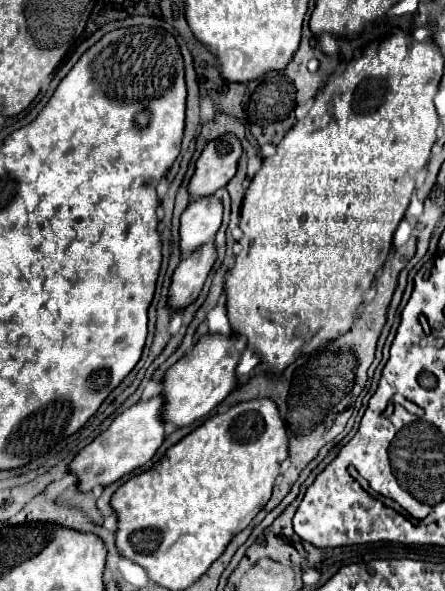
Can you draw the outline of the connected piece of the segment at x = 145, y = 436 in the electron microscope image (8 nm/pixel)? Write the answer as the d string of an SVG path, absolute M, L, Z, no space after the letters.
M151 397L145 403L137 403L115 417L107 431L103 431L97 439L93 439L87 447L83 447L75 459L69 463L69 471L77 475L77 489L81 493L91 491L93 487L101 485L107 487L117 479L129 475L137 467L143 467L159 449L165 439L165 423L161 421L163 399Z

